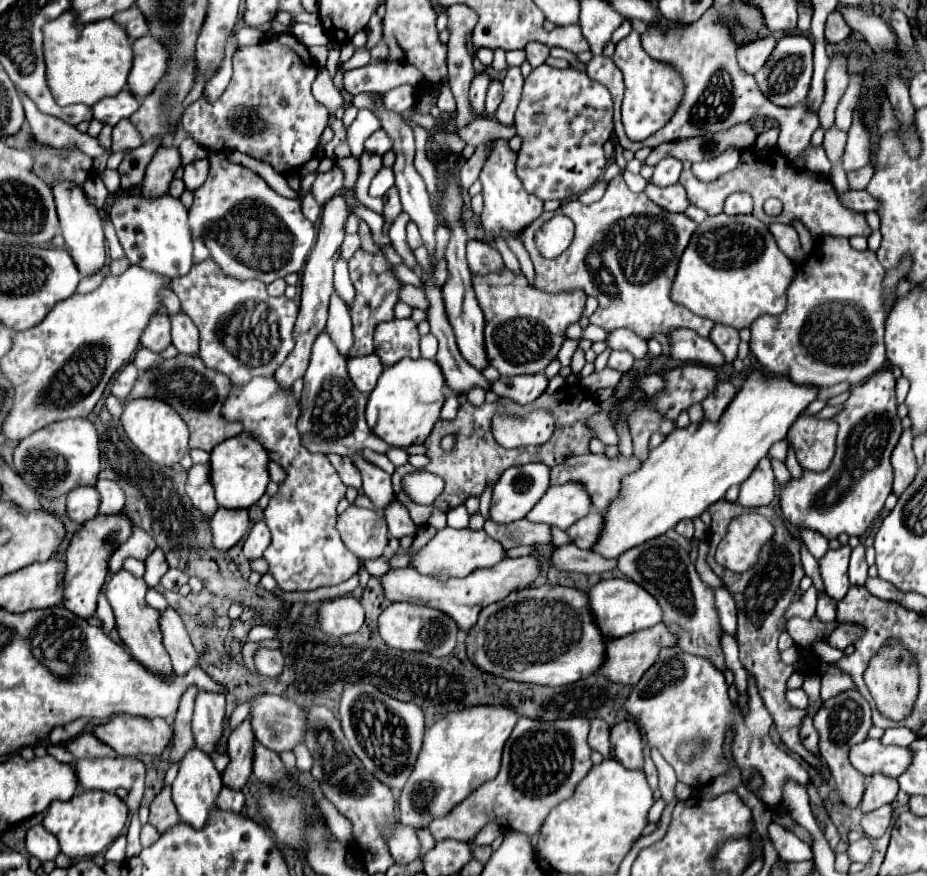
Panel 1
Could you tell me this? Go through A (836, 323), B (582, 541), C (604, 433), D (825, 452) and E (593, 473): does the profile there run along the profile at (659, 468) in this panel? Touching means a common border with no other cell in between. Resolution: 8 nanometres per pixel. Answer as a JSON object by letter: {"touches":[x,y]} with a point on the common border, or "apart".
{"A":{"touches":[797,383]},"B":{"touches":[599,531]},"C":"apart","D":{"touches":[789,427]},"E":{"touches":[619,486]}}

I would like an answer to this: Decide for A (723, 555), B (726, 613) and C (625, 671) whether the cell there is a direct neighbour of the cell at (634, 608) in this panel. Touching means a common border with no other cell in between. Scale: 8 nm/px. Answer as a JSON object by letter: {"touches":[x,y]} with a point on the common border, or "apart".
{"A":"apart","B":"apart","C":{"touches":[637,630]}}

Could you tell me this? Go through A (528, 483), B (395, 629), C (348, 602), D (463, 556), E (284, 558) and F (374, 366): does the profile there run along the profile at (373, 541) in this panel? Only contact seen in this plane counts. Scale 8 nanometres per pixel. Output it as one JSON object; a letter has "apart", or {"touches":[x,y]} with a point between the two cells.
{"A":"apart","B":"apart","C":"apart","D":"apart","E":{"touches":[343,542]},"F":"apart"}

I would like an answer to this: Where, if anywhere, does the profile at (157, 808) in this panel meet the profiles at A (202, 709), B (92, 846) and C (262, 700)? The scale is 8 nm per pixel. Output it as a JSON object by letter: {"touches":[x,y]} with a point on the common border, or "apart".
{"A":"apart","B":"apart","C":"apart"}

